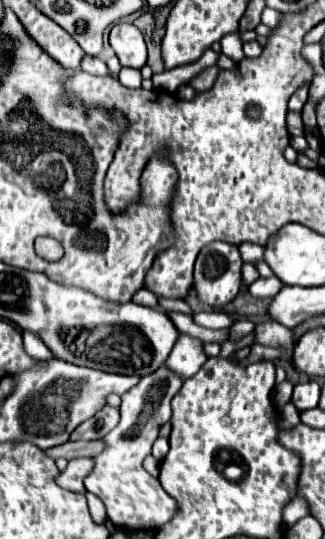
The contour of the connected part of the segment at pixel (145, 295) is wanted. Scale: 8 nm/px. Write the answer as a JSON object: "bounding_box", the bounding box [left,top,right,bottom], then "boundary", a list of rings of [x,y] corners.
{"bounding_box":[133,289,159,307],"boundary":[[[139,289],[139,291],[133,295],[133,303],[145,305],[145,307],[157,307],[157,305],[159,305],[159,303],[157,303],[157,297],[155,297],[151,291],[147,291],[147,289]]]}

